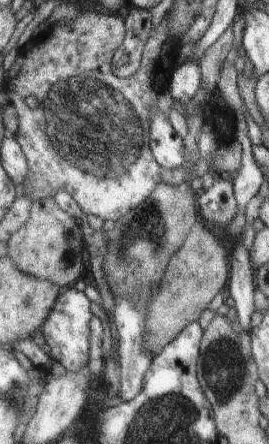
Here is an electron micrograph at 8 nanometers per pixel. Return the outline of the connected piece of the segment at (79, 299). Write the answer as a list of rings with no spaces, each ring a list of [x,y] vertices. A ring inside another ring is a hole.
[[[69,287],[62,294],[60,301],[54,308],[50,319],[45,323],[42,331],[46,341],[51,346],[51,353],[69,371],[82,371],[92,361],[92,321],[94,321],[94,303],[84,291]]]

